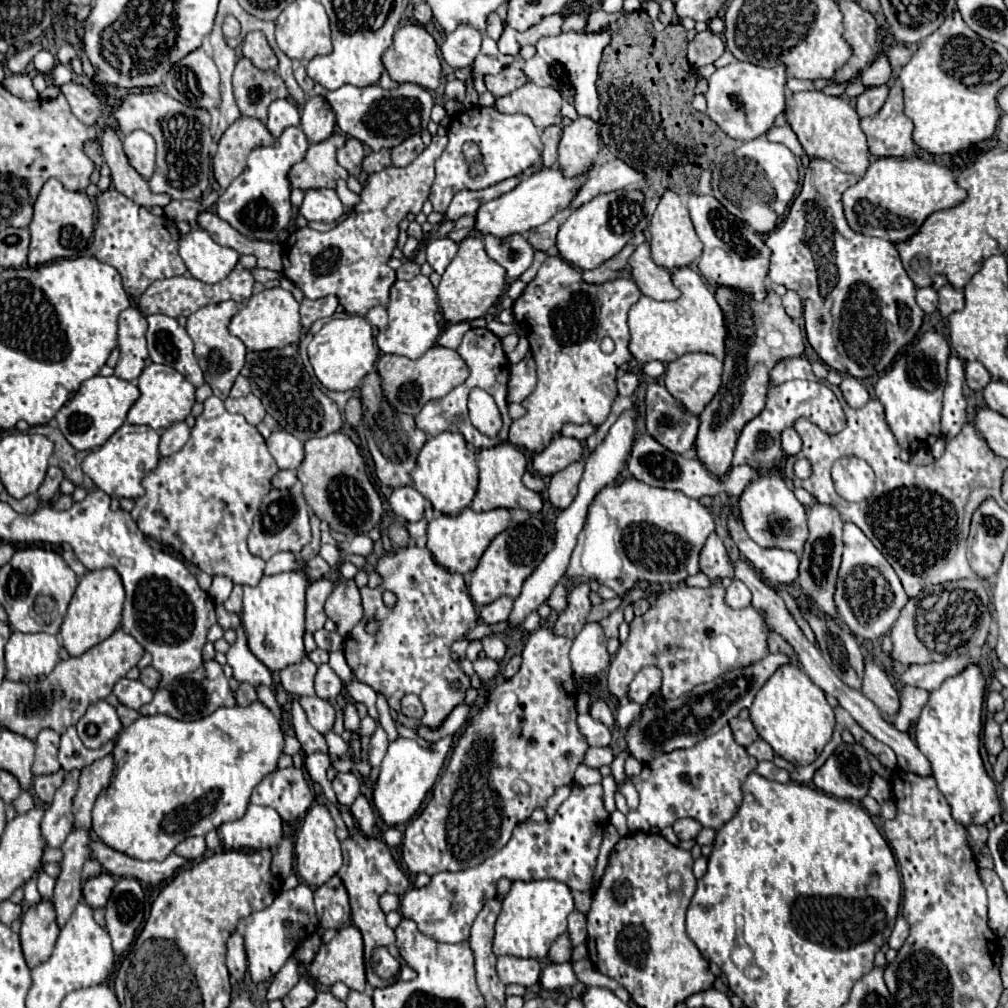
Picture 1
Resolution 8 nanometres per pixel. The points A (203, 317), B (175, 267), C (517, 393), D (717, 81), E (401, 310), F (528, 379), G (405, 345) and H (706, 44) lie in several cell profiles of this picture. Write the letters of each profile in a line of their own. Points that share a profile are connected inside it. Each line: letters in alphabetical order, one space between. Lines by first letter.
A
B
C F
D
E G
H

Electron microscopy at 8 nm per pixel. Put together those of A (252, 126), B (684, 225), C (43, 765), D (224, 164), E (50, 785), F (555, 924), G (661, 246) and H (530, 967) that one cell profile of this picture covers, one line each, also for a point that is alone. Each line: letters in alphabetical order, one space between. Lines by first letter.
A D
B G
C
E
F
H

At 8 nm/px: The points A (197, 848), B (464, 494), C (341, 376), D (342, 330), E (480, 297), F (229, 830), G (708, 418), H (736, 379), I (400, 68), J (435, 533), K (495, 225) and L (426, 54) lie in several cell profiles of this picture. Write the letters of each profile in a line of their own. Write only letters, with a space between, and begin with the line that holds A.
A
B
C D
E
F
G H
I L
J
K

